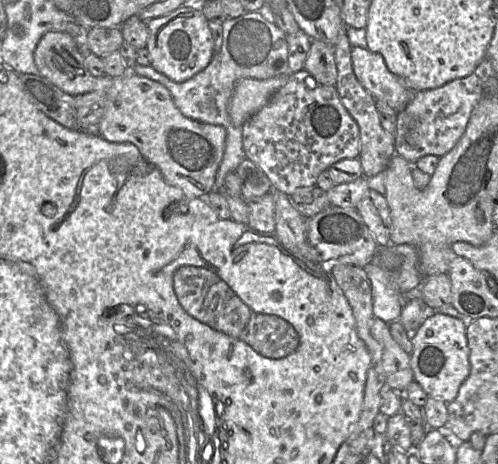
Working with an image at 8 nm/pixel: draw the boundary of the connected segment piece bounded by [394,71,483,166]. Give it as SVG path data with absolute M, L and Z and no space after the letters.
M478 71L467 77L452 80L441 87L415 92L412 100L397 114L395 154L413 166L419 158L426 155L439 158L444 156L464 134L471 113L482 97L482 76Z

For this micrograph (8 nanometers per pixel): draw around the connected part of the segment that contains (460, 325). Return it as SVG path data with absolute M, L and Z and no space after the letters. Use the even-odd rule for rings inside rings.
M436 313L427 318L412 337L410 365L414 380L428 396L443 400L447 404L457 397L461 384L467 379L471 370L466 329L464 321Z

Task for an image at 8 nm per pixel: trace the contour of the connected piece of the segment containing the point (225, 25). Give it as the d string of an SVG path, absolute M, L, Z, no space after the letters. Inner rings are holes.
M246 12L244 15L228 19L222 23L223 42L220 50L216 52L208 64L202 71L198 72L191 78L183 82L175 82L164 74L156 71L151 65L142 66L136 64L132 67L133 73L159 82L164 85L170 92L173 102L181 113L193 120L223 126L226 129L225 150L222 161L216 173L215 189L225 187L224 182L226 176L236 171L240 162L246 158L243 149L242 128L232 124L228 114L228 104L231 100L236 84L243 78L254 78L259 80L273 78L282 74L290 74L288 64L288 40L287 35L274 23L266 20L259 12Z

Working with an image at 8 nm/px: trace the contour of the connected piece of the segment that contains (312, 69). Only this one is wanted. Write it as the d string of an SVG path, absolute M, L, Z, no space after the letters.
M312 40L304 69L322 85L335 86L337 65L334 46L319 40Z

